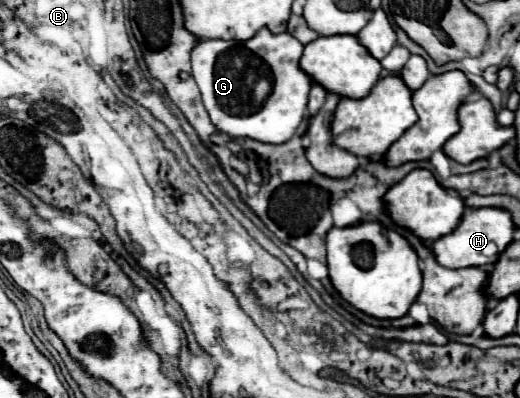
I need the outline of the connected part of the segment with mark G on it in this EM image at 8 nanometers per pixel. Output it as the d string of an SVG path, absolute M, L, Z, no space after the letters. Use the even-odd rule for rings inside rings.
M261 28L253 38L245 42L227 42L227 40L199 40L191 52L191 74L201 90L205 110L213 126L237 138L251 138L265 144L283 144L287 142L299 122L307 114L307 96L311 90L309 76L299 68L299 58L303 54L303 44L283 34L271 34L267 28ZM267 80L271 90L267 98L253 100L255 82Z

